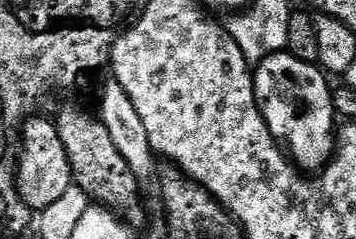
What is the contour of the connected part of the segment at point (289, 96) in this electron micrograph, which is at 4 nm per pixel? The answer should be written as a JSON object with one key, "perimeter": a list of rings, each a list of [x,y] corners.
{"perimeter":[[[283,50],[256,64],[253,71],[253,88],[257,107],[263,113],[267,121],[267,129],[273,134],[273,138],[283,145],[284,150],[294,160],[328,161],[333,158],[334,88],[328,81],[330,82],[326,72],[317,63],[299,61],[299,57],[290,55],[288,50]]]}

